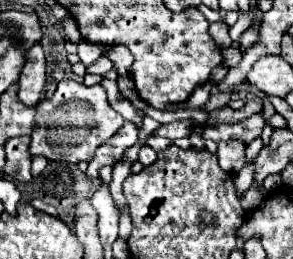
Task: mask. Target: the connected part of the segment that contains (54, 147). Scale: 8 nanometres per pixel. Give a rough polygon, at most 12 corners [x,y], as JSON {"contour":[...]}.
{"contour":[[63,79],[37,105],[29,153],[91,161],[123,117],[101,85]]}

